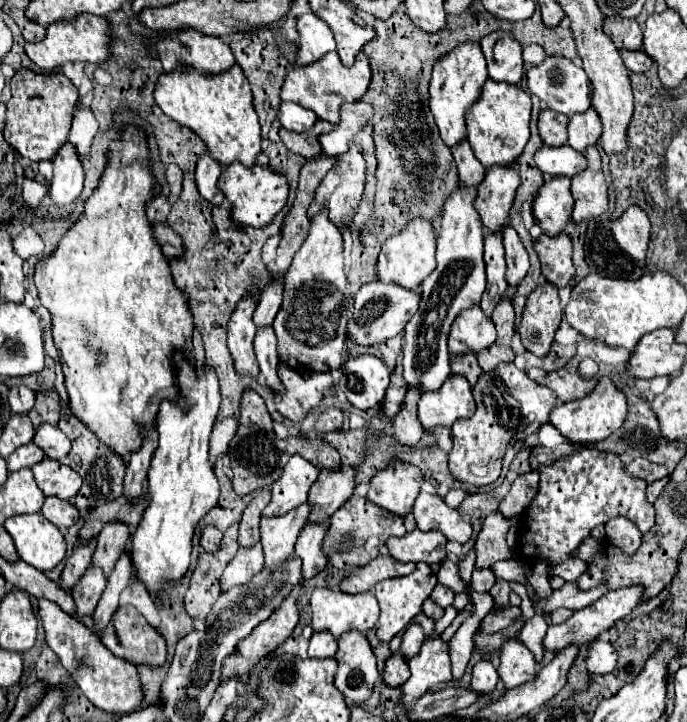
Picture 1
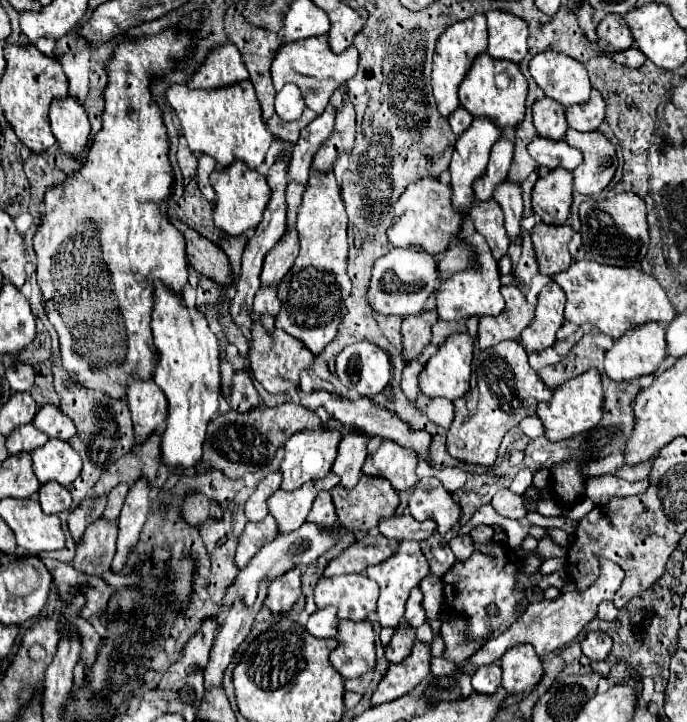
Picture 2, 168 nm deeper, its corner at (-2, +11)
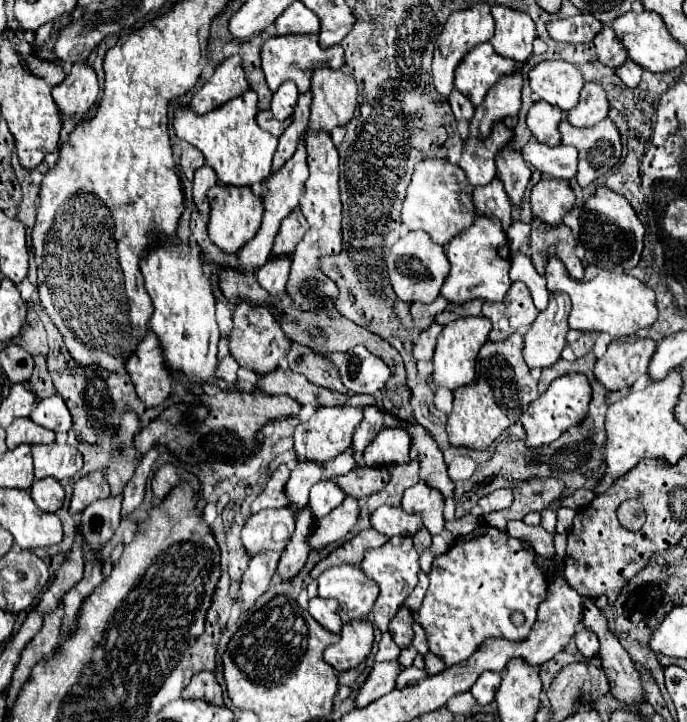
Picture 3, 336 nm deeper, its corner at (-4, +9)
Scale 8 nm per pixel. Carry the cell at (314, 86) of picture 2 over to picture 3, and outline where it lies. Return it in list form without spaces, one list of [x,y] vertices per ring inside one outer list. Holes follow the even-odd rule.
[[[316,33],[310,35],[276,35],[262,43],[262,71],[266,75],[266,83],[270,91],[276,91],[284,81],[294,81],[300,93],[310,89],[312,67],[332,67],[340,69],[344,65],[344,49],[340,45],[322,49],[318,45]]]

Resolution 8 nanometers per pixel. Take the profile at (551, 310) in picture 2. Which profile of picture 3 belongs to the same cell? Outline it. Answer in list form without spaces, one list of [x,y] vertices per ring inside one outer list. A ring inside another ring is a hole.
[[[550,293],[548,307],[524,335],[524,359],[530,369],[550,367],[560,359],[566,347],[568,313],[570,297],[566,293]]]

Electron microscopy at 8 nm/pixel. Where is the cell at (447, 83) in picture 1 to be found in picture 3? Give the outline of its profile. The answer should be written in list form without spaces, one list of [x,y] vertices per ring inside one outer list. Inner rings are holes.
[[[476,3],[474,7],[468,7],[466,11],[456,11],[448,17],[444,31],[438,37],[438,47],[434,51],[434,61],[432,61],[432,75],[434,75],[434,85],[442,97],[448,97],[452,87],[454,87],[454,71],[462,57],[476,45],[486,43],[492,39],[494,33],[494,19],[490,13],[488,3]]]

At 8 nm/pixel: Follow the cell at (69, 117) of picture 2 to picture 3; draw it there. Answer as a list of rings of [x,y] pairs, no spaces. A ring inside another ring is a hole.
[[[88,61],[72,65],[66,79],[52,89],[52,97],[62,115],[74,115],[84,119],[98,99],[98,77]]]

